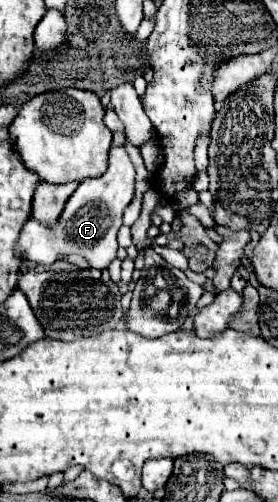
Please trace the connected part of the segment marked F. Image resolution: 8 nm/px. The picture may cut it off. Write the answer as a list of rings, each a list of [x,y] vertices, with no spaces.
[[[112,147],[108,171],[100,177],[84,179],[72,193],[72,197],[66,201],[64,211],[54,225],[42,225],[34,217],[30,217],[30,221],[20,233],[18,251],[22,251],[26,261],[42,265],[52,265],[62,255],[78,253],[88,261],[90,267],[106,269],[116,259],[116,233],[122,225],[122,213],[134,197],[134,175],[136,171],[126,149]]]

